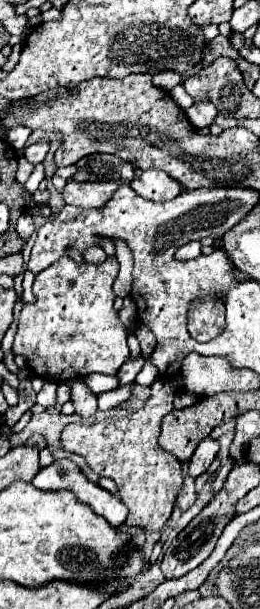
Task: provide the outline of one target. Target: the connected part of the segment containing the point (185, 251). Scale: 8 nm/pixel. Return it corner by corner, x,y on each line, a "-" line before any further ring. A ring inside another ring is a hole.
190,241
190,243
182,245
182,247
176,251
176,259
180,259
180,261
194,259
194,257
198,257
198,255
200,255
200,249
202,249
200,241

